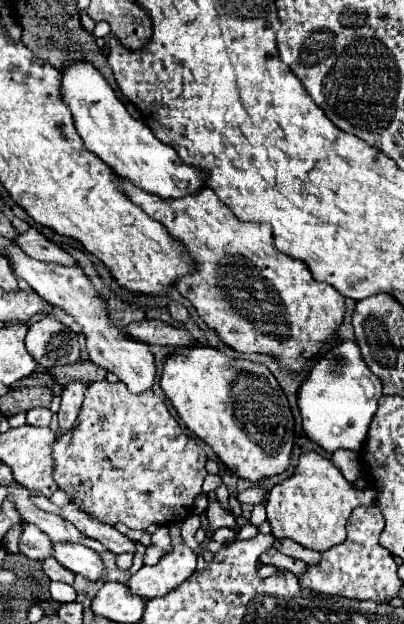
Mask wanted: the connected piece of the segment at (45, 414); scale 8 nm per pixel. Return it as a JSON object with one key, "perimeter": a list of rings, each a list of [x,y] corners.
{"perimeter":[[[32,408],[26,416],[28,416],[28,424],[32,426],[48,426],[52,420],[50,408]]]}

